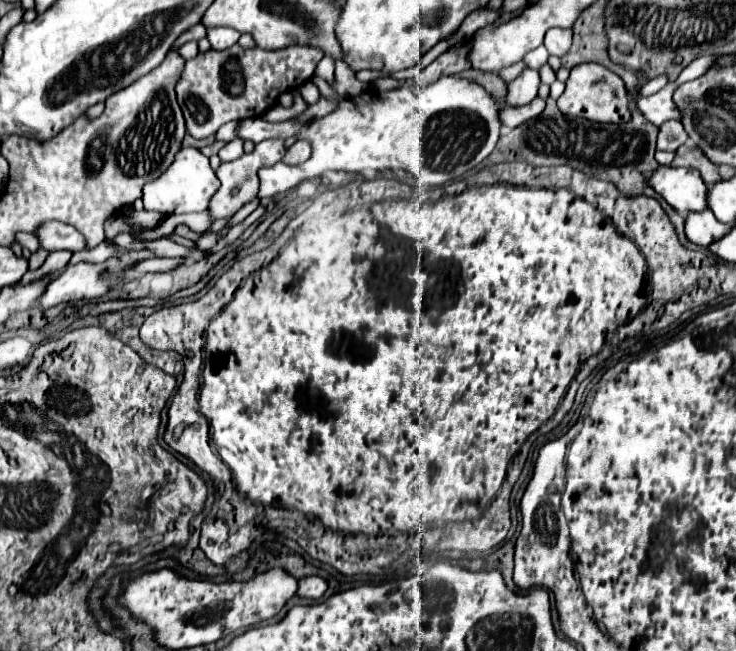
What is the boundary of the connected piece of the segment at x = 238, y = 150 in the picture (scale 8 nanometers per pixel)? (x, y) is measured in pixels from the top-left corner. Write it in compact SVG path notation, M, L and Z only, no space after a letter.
M237 138L237 140L233 140L233 142L227 142L221 150L219 150L219 158L223 160L223 162L229 162L229 160L235 160L235 158L239 158L243 154L243 144L241 144L241 140Z

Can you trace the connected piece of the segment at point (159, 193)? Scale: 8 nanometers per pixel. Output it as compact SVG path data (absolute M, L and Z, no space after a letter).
M181 148L165 174L143 186L143 206L145 210L155 210L161 214L205 212L209 198L217 192L217 186L219 182L213 168L209 166L209 158L203 156L197 148Z

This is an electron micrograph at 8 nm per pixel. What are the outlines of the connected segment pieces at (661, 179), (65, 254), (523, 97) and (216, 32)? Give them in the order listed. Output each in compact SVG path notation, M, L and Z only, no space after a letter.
M659 166L647 180L669 206L673 206L681 216L689 210L705 210L705 182L693 168L673 168Z
M67 250L51 252L39 269L36 271L27 271L19 282L21 282L21 284L28 284L33 280L37 280L37 278L40 278L43 274L63 269L69 262L71 256L72 253Z
M525 70L525 74L519 74L515 80L507 82L505 102L509 106L527 104L527 102L531 102L537 96L537 88L539 88L537 70Z
M209 28L207 30L207 38L209 38L213 50L225 50L225 48L237 44L239 36L241 34L231 28Z

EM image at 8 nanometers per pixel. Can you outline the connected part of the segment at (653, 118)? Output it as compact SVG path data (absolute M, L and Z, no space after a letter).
M669 82L657 94L647 96L647 98L639 98L637 110L655 126L659 126L667 120L681 120L681 116L677 114L677 106L673 106L673 100L671 100L673 90L675 90L675 84Z

